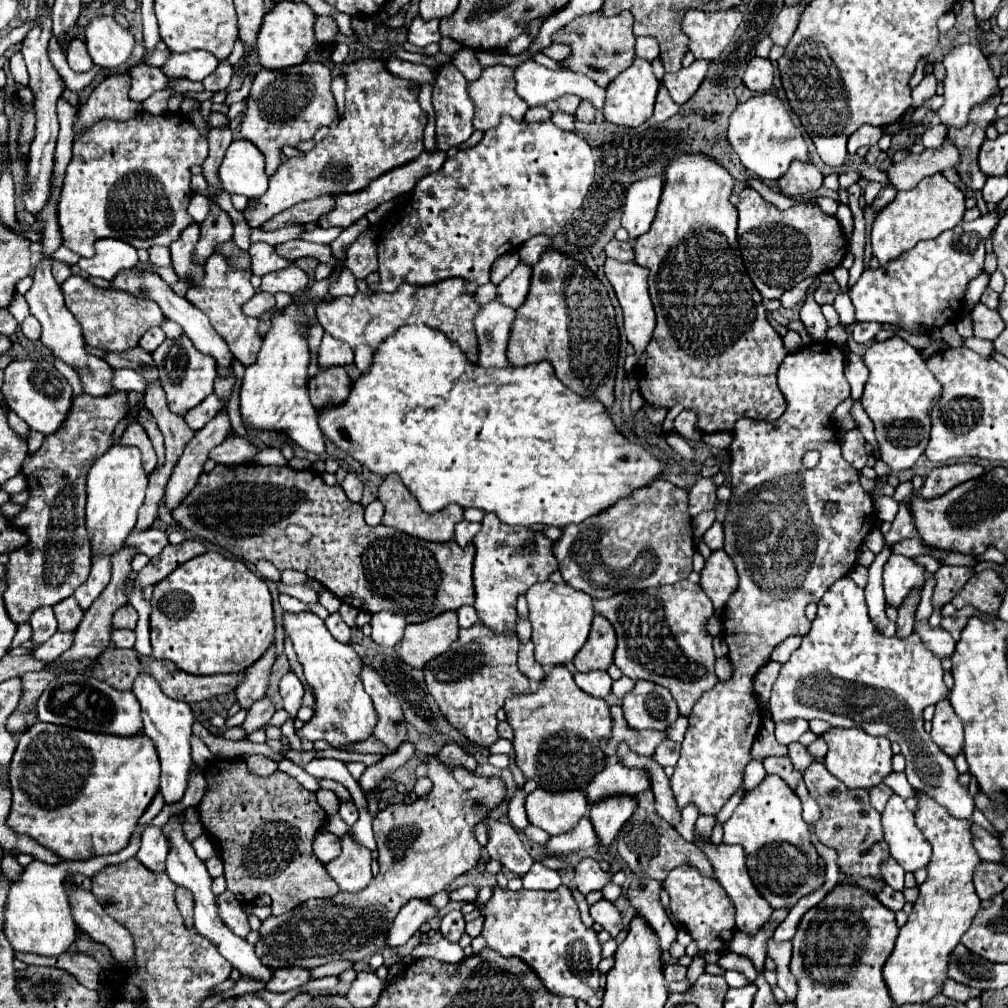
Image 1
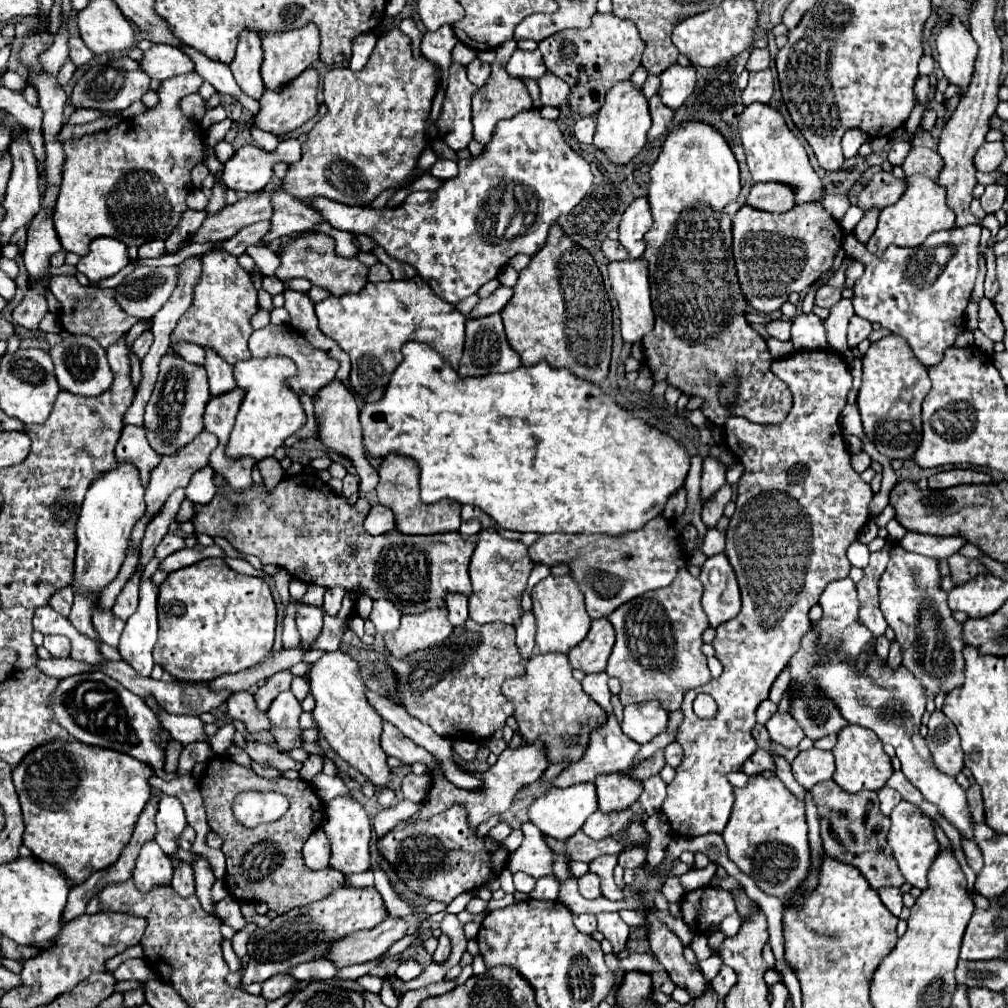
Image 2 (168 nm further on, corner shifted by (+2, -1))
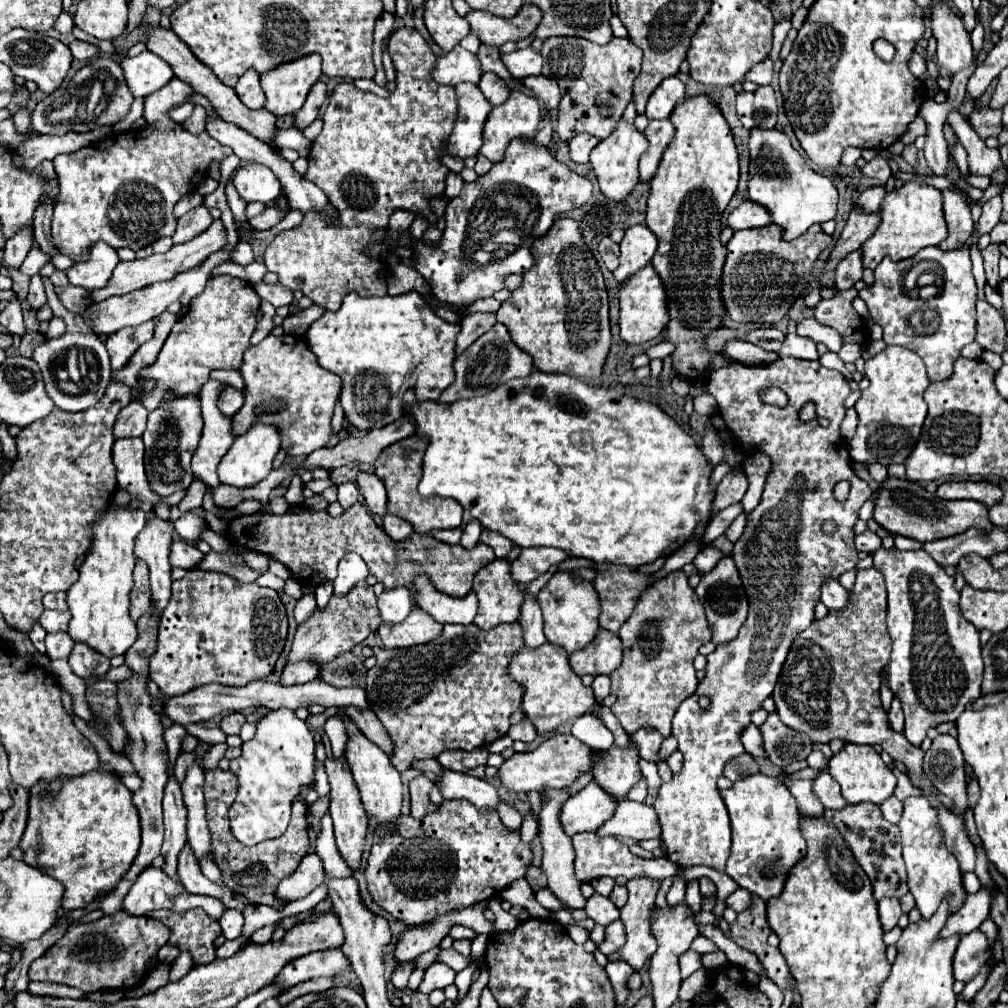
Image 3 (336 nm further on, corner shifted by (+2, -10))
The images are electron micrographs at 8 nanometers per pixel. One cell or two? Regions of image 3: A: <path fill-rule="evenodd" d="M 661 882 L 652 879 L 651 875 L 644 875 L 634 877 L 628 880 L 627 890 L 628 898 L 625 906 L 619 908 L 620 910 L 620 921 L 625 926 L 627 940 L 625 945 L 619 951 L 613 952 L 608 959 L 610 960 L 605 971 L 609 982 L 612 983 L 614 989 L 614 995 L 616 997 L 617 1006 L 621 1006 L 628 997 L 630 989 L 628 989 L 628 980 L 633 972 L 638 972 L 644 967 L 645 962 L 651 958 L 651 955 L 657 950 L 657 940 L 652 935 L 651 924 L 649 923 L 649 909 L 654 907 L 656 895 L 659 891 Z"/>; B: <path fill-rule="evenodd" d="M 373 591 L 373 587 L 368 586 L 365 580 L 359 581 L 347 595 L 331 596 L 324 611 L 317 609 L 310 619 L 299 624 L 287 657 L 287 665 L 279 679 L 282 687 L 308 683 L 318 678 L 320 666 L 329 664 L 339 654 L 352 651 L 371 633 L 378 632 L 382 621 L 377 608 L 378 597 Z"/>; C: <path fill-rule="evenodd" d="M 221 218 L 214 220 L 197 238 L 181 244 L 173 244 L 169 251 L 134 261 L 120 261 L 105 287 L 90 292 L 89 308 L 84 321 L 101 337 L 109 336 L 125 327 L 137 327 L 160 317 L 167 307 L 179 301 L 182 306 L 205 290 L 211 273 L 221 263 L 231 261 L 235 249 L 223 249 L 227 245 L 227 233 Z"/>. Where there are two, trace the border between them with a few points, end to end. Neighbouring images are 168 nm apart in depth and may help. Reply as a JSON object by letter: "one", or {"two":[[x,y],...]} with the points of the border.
{"A":{"two":[[610,960],[620,958],[634,971]]},"B":{"two":[[287,664],[304,660],[315,662],[319,666]]},"C":{"two":[[222,249],[213,251],[194,266],[170,278],[92,302]]}}

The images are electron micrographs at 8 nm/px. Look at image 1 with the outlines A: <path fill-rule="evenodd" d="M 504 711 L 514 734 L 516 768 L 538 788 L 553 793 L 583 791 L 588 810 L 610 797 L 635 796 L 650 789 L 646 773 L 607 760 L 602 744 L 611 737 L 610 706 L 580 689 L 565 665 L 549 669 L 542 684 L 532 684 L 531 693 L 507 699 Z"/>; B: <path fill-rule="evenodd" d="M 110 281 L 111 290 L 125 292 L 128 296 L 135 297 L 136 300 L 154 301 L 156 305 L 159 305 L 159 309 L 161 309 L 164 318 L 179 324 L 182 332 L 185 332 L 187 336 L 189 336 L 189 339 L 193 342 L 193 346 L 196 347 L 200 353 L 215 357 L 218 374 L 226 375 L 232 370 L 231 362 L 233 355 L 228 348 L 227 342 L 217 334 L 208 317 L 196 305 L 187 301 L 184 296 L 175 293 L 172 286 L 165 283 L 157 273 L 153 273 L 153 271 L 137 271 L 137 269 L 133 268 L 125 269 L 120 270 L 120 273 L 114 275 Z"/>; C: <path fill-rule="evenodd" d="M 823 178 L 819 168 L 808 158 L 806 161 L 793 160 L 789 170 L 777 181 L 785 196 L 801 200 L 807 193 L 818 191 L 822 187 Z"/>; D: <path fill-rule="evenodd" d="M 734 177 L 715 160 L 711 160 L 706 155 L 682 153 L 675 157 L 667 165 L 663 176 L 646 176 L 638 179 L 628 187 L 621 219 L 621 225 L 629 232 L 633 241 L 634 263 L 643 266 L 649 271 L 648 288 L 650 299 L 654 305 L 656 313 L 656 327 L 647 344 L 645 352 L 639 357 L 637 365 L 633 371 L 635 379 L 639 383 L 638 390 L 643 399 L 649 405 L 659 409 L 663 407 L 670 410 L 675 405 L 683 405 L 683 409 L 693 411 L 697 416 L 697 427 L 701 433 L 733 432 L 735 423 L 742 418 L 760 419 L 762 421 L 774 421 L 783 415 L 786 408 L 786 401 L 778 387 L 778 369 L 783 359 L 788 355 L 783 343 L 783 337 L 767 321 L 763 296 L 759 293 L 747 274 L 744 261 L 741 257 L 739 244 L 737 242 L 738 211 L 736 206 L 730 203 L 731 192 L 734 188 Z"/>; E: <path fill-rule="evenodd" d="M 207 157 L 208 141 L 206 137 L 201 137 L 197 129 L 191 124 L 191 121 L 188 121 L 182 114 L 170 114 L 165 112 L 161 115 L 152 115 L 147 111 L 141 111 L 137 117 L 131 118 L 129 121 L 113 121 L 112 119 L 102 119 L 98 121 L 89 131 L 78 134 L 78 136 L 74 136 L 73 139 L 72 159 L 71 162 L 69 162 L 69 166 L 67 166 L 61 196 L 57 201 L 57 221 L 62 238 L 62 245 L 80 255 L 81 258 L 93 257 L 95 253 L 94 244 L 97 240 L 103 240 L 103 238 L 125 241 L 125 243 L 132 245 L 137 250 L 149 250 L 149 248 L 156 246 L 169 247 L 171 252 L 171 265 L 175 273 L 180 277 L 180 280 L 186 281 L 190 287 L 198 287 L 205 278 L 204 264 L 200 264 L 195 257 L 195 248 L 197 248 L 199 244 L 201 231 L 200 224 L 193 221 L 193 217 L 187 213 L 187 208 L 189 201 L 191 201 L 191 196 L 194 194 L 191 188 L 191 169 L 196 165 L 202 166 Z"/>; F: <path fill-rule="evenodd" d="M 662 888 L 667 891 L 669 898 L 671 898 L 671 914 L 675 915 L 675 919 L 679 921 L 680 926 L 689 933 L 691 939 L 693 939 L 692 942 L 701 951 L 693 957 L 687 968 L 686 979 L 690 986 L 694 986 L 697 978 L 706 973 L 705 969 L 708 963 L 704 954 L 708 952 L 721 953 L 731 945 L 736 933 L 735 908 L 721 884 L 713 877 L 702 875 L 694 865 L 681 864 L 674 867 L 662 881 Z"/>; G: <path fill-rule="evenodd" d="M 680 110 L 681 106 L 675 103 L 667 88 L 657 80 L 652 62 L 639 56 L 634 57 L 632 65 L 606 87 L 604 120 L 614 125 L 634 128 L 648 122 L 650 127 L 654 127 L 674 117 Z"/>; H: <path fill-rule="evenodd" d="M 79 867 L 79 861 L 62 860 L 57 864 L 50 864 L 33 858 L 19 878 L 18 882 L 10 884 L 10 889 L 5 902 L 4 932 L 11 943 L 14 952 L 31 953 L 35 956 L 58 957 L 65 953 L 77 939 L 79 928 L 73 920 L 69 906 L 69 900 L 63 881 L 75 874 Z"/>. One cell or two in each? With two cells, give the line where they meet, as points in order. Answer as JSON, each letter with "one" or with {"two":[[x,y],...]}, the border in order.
{"A":{"two":[[607,760],[602,770],[583,791]]},"B":"one","C":"one","D":{"two":[[662,176],[662,193],[659,197],[654,218],[650,226],[632,240]]},"E":{"two":[[194,222],[189,224],[169,247]]},"F":"one","G":{"two":[[661,85],[656,92],[653,110],[648,117],[648,121]]},"H":"one"}

